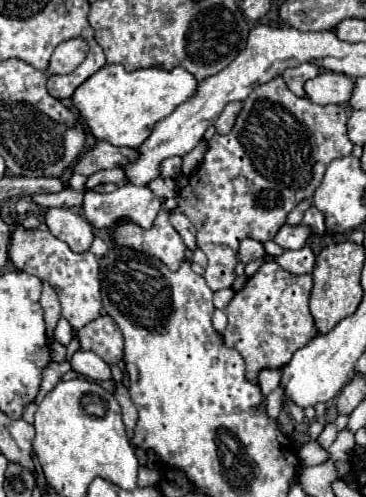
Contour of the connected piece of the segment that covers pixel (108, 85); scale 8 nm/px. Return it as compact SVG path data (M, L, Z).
M105 65L75 89L71 101L95 139L109 141L115 147L135 149L149 137L157 121L171 115L175 107L195 93L197 81L191 75L179 77L177 73L181 71L185 69L175 67L173 71L165 71L161 67L151 67L125 71L121 65Z

